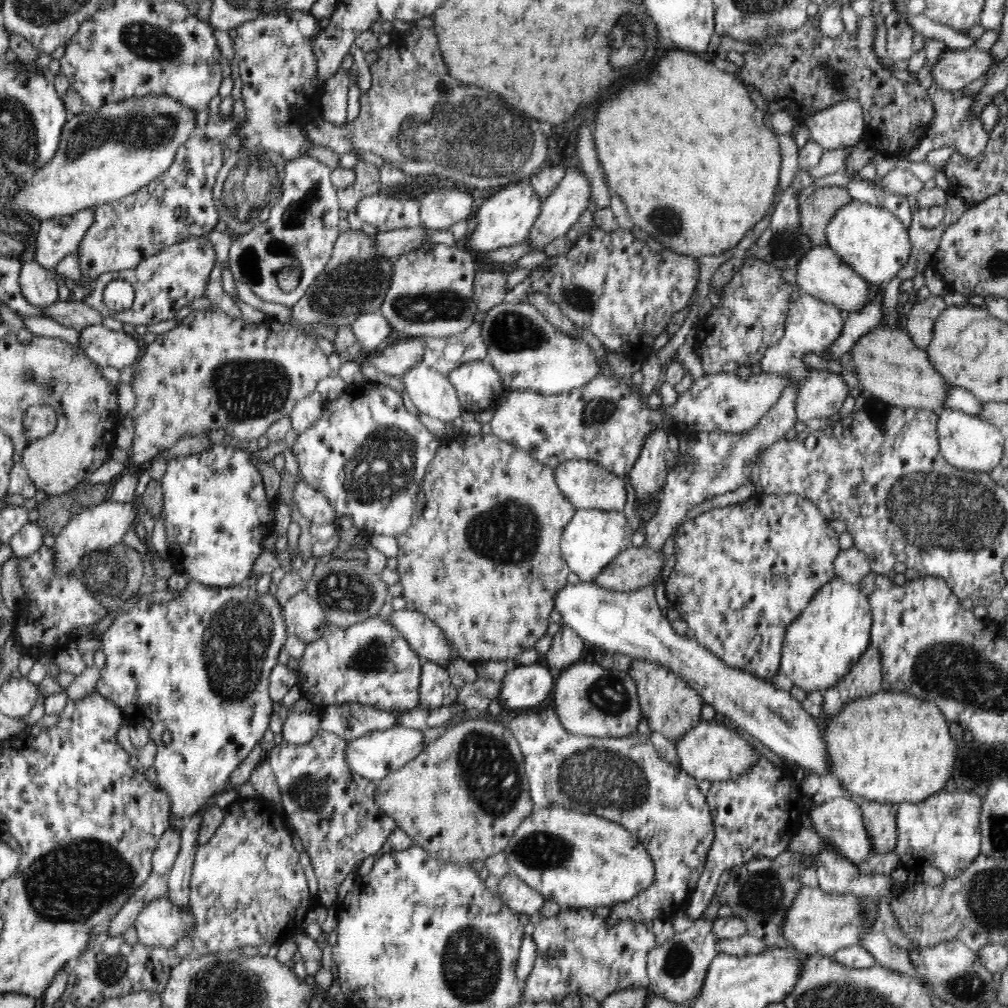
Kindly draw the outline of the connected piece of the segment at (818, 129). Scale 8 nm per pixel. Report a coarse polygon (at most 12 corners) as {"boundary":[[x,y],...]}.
{"boundary":[[846,100],[805,120],[824,150],[861,142],[863,108]]}

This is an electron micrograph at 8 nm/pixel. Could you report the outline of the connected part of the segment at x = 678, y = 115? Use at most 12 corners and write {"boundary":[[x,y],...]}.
{"boundary":[[668,52],[594,140],[632,226],[720,256],[772,212],[778,135]]}

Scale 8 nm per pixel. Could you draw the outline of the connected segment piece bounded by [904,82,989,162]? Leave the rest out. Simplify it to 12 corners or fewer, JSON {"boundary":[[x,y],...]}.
{"boundary":[[932,84],[933,117],[907,161],[920,162],[952,146],[969,158],[989,139],[974,95]]}

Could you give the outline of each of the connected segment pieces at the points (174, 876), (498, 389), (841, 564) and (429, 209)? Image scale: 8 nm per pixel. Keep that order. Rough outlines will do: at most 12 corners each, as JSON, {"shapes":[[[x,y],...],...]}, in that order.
{"shapes":[[[202,814],[183,822],[167,899],[190,911],[190,882]],[[488,360],[448,377],[465,409],[488,410],[506,390]],[[855,546],[834,558],[836,576],[858,584],[870,571],[868,557]],[[465,189],[438,190],[420,199],[426,229],[450,229],[471,218]]]}

